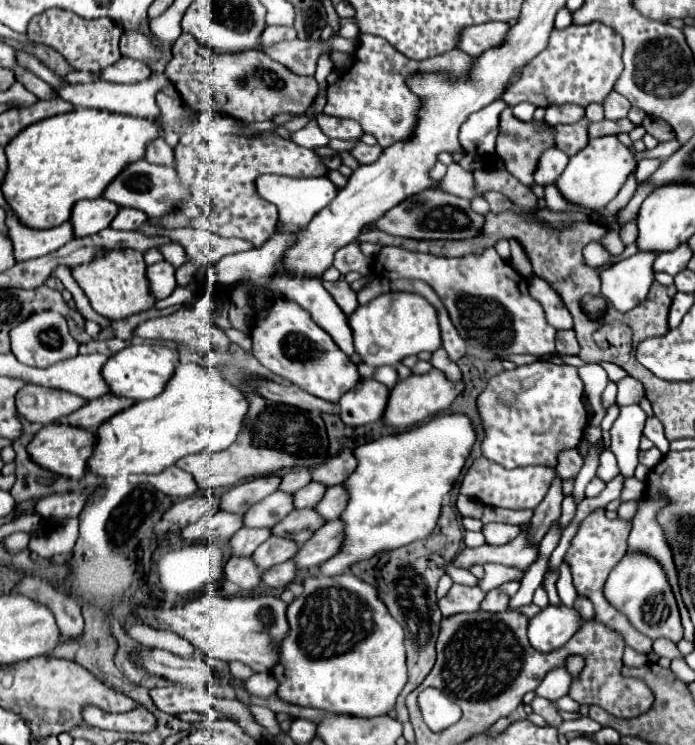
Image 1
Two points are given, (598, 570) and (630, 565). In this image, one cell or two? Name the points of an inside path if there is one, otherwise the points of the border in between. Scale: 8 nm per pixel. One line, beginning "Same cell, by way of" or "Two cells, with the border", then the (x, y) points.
Two cells, with the border (628, 552), (611, 570), (604, 587), (604, 595), (609, 604), (613, 608), (618, 609), (618, 611), (621, 611), (621, 613), (624, 613), (630, 621)

